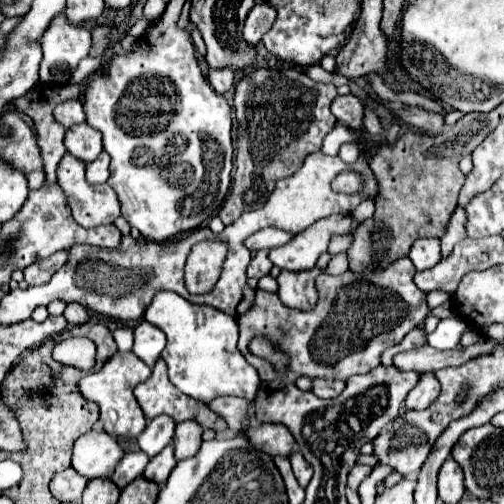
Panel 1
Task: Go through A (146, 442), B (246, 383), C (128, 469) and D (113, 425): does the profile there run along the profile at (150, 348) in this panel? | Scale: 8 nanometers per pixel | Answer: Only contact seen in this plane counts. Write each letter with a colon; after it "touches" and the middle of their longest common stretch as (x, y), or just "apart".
A: apart
B: touches (160, 330)
C: apart
D: touches (141, 359)

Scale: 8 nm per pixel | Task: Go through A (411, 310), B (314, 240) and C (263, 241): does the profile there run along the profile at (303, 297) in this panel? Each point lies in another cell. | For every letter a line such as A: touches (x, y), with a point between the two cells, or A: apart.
A: touches (297, 308)
B: touches (299, 270)
C: apart

